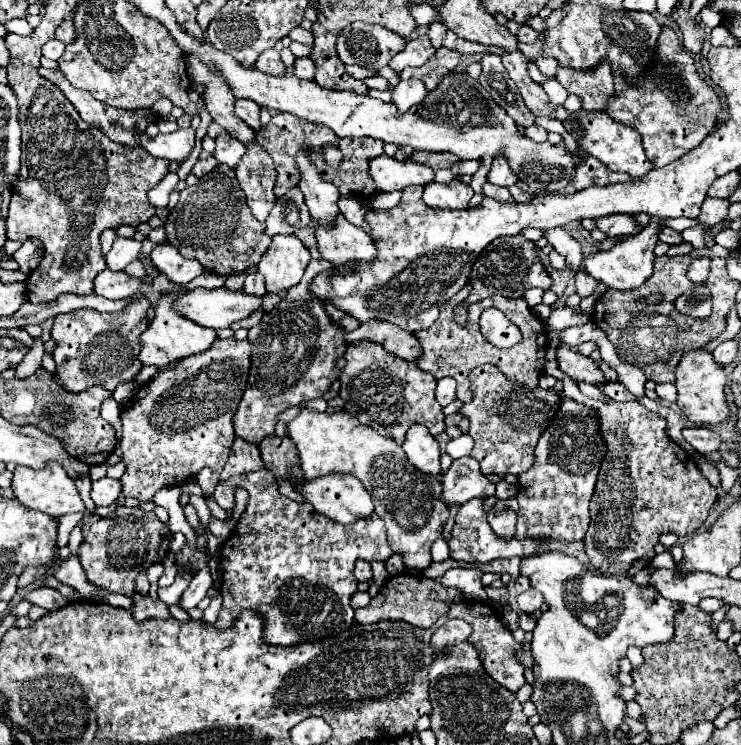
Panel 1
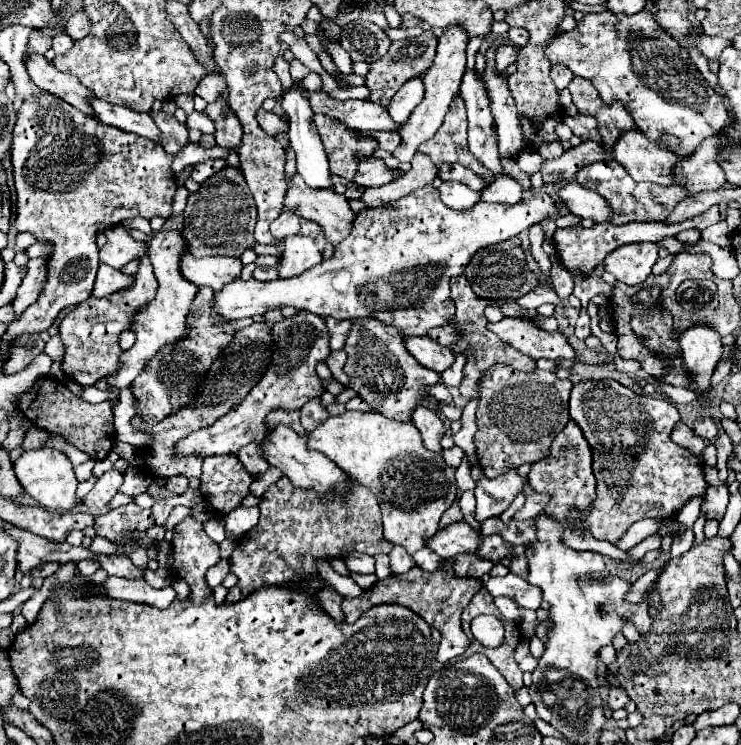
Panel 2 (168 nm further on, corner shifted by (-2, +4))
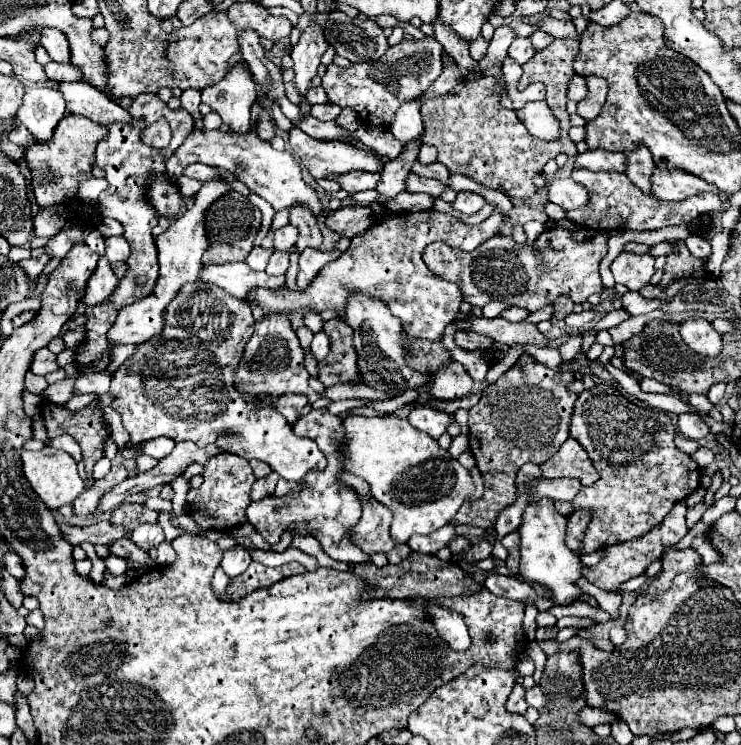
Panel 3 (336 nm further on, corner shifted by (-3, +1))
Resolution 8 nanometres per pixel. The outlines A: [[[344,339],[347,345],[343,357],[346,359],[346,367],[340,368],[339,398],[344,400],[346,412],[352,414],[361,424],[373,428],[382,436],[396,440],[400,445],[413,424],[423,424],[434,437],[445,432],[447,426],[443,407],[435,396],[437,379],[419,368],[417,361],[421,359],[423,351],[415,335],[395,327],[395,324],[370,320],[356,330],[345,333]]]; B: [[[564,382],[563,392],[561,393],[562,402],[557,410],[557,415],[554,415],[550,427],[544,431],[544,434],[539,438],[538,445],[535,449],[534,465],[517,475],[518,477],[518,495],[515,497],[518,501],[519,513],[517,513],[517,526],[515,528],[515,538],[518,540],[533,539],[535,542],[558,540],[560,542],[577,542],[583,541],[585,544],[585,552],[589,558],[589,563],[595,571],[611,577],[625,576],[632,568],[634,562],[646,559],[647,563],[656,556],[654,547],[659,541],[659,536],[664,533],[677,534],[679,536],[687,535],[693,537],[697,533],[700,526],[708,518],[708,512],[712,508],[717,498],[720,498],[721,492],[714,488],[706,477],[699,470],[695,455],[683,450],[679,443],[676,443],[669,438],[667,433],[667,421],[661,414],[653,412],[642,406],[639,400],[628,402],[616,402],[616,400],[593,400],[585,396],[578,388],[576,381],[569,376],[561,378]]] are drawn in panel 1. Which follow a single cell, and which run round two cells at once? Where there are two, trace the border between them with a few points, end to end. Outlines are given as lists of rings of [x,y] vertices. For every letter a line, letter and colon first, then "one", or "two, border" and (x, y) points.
A: two, border (347, 345), (355, 339), (367, 338), (377, 341), (388, 351), (403, 359), (416, 362)
B: two, border (561, 395), (582, 403), (594, 414), (604, 445), (588, 502), (590, 521), (583, 540)

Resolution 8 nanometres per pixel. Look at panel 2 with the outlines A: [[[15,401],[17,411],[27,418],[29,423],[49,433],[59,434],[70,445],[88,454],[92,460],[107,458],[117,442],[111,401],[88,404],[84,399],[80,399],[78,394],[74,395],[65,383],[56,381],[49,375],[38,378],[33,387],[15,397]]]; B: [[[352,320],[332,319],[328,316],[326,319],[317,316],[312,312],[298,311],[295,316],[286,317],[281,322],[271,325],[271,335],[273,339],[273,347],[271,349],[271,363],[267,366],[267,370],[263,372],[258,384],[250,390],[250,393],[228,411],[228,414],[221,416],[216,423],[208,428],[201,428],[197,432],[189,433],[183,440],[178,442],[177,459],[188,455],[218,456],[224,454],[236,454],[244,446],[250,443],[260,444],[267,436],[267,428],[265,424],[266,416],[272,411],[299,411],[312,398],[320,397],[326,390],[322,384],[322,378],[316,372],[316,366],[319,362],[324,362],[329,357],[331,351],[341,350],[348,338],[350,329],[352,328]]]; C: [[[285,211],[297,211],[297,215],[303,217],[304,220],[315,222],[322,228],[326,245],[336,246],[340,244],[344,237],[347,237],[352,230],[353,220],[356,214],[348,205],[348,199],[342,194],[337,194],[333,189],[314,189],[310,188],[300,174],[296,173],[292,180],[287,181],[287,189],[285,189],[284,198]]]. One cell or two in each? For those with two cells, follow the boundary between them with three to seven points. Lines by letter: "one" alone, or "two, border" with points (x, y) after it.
A: one
B: two, border (325, 319), (324, 322), (329, 336), (329, 348), (331, 350)
C: one

